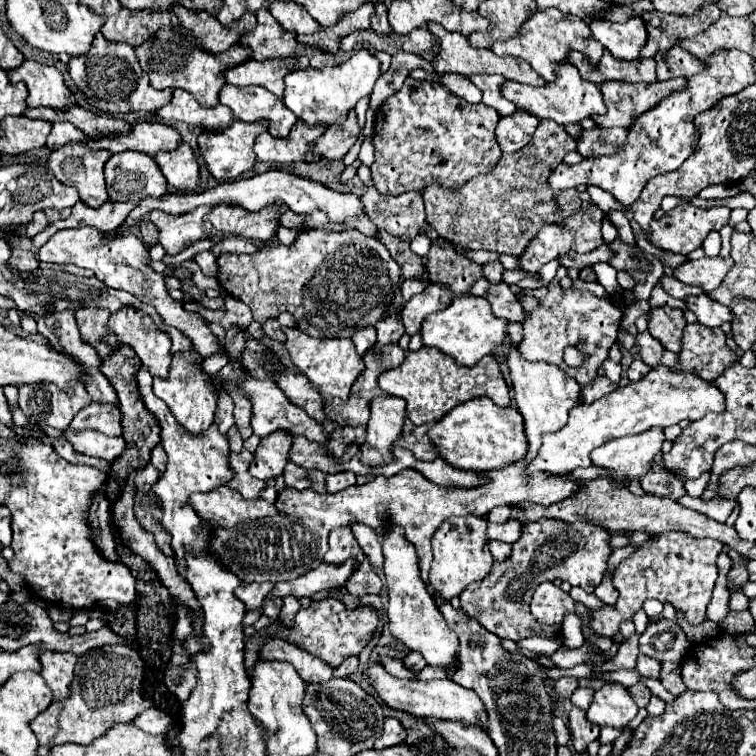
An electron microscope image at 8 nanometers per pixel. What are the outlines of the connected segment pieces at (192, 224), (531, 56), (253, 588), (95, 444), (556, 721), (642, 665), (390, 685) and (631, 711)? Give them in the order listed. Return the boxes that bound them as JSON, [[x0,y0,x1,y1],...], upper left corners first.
[[149,207,211,255],[491,9,605,83],[235,583,273,609],[63,429,127,461],[553,717,571,745],[637,653,661,677],[367,663,487,731],[587,685,637,729]]

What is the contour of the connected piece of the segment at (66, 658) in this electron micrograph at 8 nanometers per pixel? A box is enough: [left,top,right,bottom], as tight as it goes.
[41,651,77,701]

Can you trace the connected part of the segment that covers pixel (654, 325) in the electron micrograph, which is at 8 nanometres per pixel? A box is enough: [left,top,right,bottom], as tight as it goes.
[649,307,687,353]

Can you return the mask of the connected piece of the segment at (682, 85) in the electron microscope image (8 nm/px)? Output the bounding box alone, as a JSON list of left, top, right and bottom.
[593,77,687,129]

